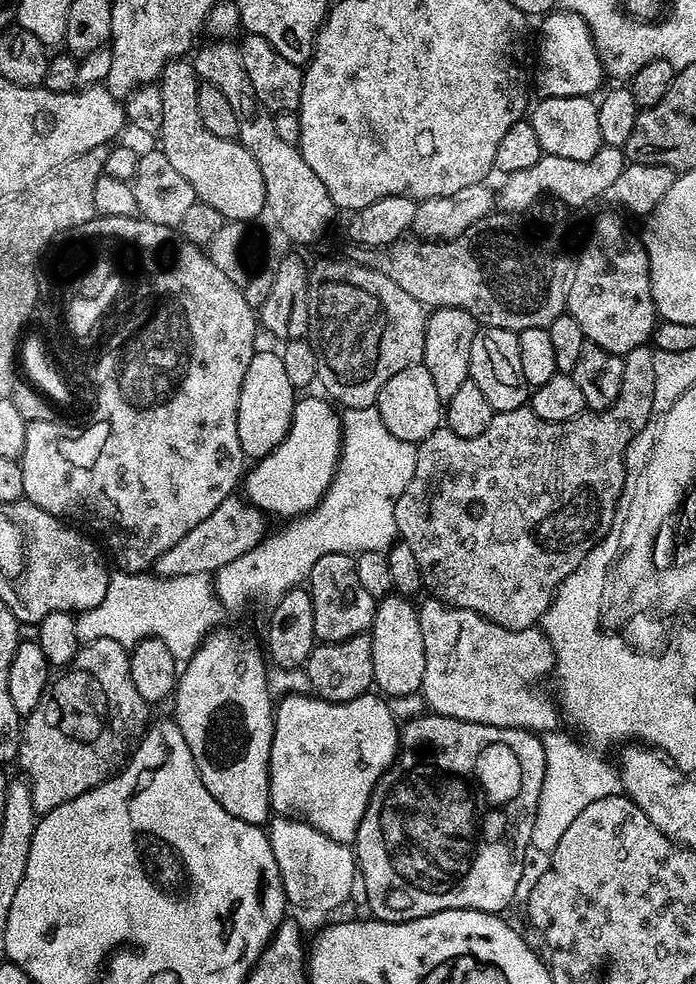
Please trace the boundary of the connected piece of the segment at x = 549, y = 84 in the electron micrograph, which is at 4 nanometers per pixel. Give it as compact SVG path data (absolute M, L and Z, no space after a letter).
M553 10L547 13L539 24L540 53L536 56L536 72L534 68L535 91L537 88L541 97L554 98L592 96L599 93L605 87L606 73L596 49L597 40L588 23L573 12Z

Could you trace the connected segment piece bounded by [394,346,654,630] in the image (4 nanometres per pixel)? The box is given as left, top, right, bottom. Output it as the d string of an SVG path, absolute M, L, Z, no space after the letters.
M651 347L635 348L624 355L624 373L622 374L622 390L618 398L606 410L593 412L586 410L578 418L570 422L546 422L534 414L531 407L525 406L518 410L506 410L493 415L490 426L478 434L478 438L458 438L447 426L436 429L430 438L421 440L416 450L416 465L414 478L410 478L410 486L398 498L394 506L394 518L399 539L410 550L414 550L414 558L418 558L418 566L422 570L424 588L432 591L431 595L443 604L450 604L454 608L465 608L482 614L495 624L510 630L526 630L539 625L550 606L556 587L568 577L590 554L592 548L601 543L600 540L612 532L612 523L618 518L618 509L621 507L620 495L626 491L624 479L624 459L626 446L634 442L634 434L638 430L649 427L653 419L652 407L654 406L654 351Z

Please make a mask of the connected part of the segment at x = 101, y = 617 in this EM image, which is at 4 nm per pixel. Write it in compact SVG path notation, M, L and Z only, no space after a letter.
M116 570L111 573L102 602L89 611L79 613L76 616L76 625L82 644L98 638L114 638L114 642L131 646L146 638L158 638L169 648L170 654L174 654L178 662L187 662L200 649L200 643L219 625L216 623L220 620L220 612L222 613L222 605L216 596L213 577L209 573L199 572L165 578L155 574Z

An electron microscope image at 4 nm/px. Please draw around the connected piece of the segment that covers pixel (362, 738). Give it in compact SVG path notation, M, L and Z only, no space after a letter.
M312 694L283 697L274 708L268 763L271 811L303 820L334 842L351 845L372 791L395 760L399 746L398 721L383 695L369 694L337 704Z

